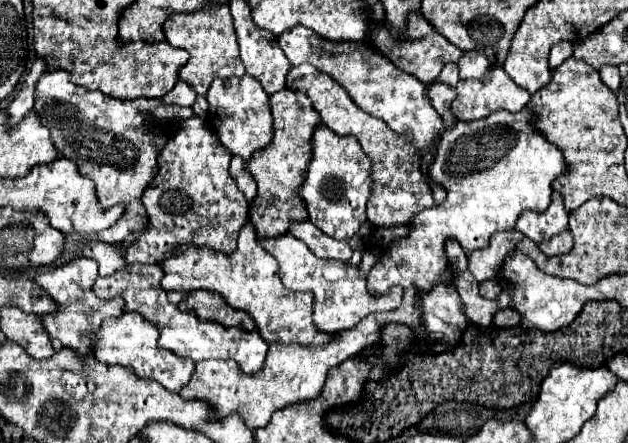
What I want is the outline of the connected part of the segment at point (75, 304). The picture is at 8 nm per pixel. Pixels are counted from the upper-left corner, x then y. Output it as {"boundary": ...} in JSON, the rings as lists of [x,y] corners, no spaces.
{"boundary":[[[75,258],[67,264],[55,266],[47,272],[41,272],[35,276],[35,282],[53,298],[57,310],[39,316],[45,330],[53,340],[59,340],[63,346],[73,348],[79,356],[91,354],[91,338],[99,330],[101,322],[109,316],[121,316],[123,314],[123,298],[115,296],[111,300],[97,298],[91,290],[93,282],[97,278],[97,264],[91,258]]]}

